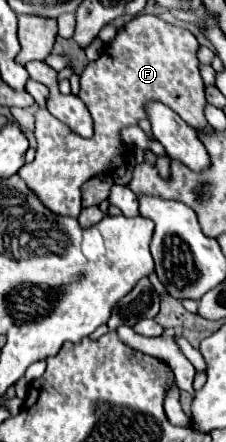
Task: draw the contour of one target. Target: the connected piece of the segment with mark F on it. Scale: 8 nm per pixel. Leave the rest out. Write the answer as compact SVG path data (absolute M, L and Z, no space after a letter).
M136 16L124 26L112 44L102 50L102 56L96 62L90 62L80 74L80 92L78 98L86 104L94 120L94 136L82 138L70 130L64 122L54 118L46 110L48 88L40 82L28 80L26 92L40 104L36 112L36 160L20 168L22 180L38 194L38 198L56 214L78 218L80 188L86 180L100 176L108 170L108 164L114 156L126 156L128 148L120 140L120 130L130 124L138 124L140 118L146 118L144 104L158 100L170 106L184 122L188 122L198 132L208 126L204 118L204 82L198 72L198 40L192 32L172 26L158 16Z

